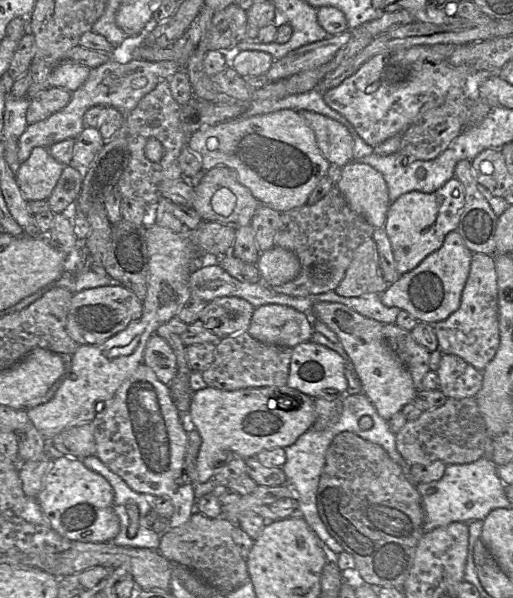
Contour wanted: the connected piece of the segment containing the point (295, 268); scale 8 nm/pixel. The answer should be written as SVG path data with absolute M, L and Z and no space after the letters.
M273 246L260 254L256 267L263 283L273 287L295 279L300 272L300 261L294 252Z

